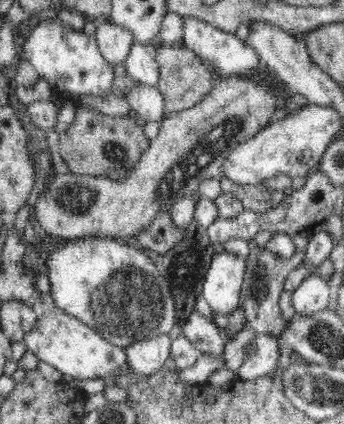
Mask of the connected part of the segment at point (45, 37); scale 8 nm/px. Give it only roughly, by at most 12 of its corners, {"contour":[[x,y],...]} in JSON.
{"contour":[[57,18],[26,37],[26,57],[60,93],[116,91],[96,37]]}

